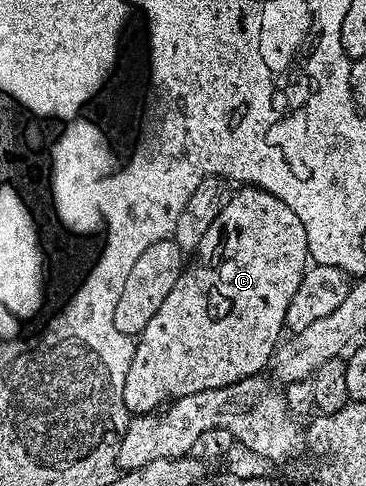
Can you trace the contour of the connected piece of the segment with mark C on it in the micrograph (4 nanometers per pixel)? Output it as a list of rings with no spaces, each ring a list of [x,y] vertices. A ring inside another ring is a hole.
[[[247,184],[241,186],[241,190],[233,198],[231,195],[225,201],[214,224],[210,224],[210,228],[206,228],[206,236],[202,236],[198,248],[191,255],[184,271],[180,273],[178,284],[174,284],[174,288],[170,288],[170,296],[166,296],[166,300],[162,300],[162,308],[158,308],[158,312],[154,312],[154,316],[150,316],[150,324],[146,324],[144,331],[135,339],[130,360],[130,372],[126,372],[126,384],[122,388],[122,400],[129,415],[150,414],[154,410],[167,406],[169,402],[175,402],[182,396],[190,396],[194,392],[206,392],[210,388],[229,386],[244,378],[255,378],[263,371],[260,370],[263,366],[265,369],[271,363],[276,347],[286,330],[284,324],[286,308],[290,308],[290,299],[293,298],[294,291],[298,289],[298,284],[302,284],[302,276],[310,265],[306,228],[302,228],[302,220],[298,220],[298,216],[294,216],[294,211],[286,208],[286,204],[282,204],[282,200],[278,200],[270,192],[257,186]]]

